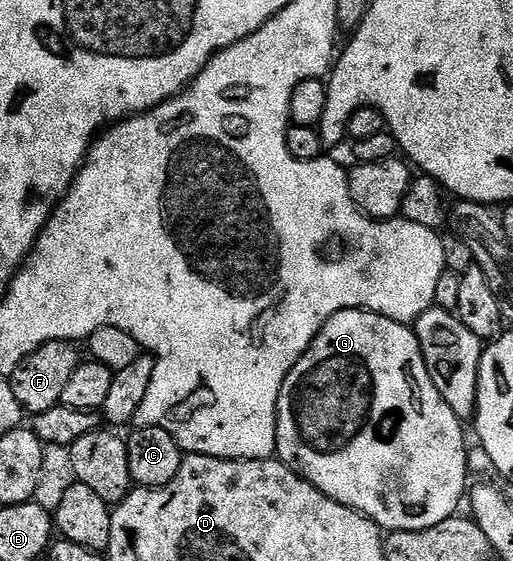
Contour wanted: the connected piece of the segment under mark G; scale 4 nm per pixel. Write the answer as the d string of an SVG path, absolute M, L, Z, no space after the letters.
M341 310L336 312L329 318L326 323L320 328L320 332L312 340L312 344L300 356L300 360L296 360L296 364L292 368L292 372L288 372L288 376L284 380L284 388L280 388L280 400L278 401L278 423L276 424L276 440L278 448L276 451L277 457L284 463L288 469L295 470L300 477L312 483L312 485L320 492L324 492L324 496L328 496L332 500L336 500L340 504L344 504L353 510L359 510L366 518L370 518L379 528L386 532L395 530L427 530L432 528L432 524L440 524L440 520L448 520L455 517L458 506L458 501L463 501L464 495L468 490L468 445L466 446L466 434L462 431L464 426L463 419L456 416L456 412L452 412L452 408L448 408L448 404L444 404L444 396L440 396L440 392L436 392L436 384L432 384L432 376L428 376L428 368L426 361L422 355L422 349L418 343L418 336L407 323L397 322L396 320L388 320L379 314L373 314L367 310Z

